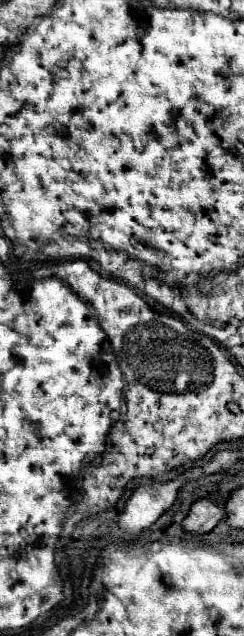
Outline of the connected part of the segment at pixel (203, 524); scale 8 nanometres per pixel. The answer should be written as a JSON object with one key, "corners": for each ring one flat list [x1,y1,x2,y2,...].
{"corners":[[201,498,197,502,193,502,189,516,183,520,183,528,189,532,209,532,215,528,215,524,225,518,225,510,211,498]]}

